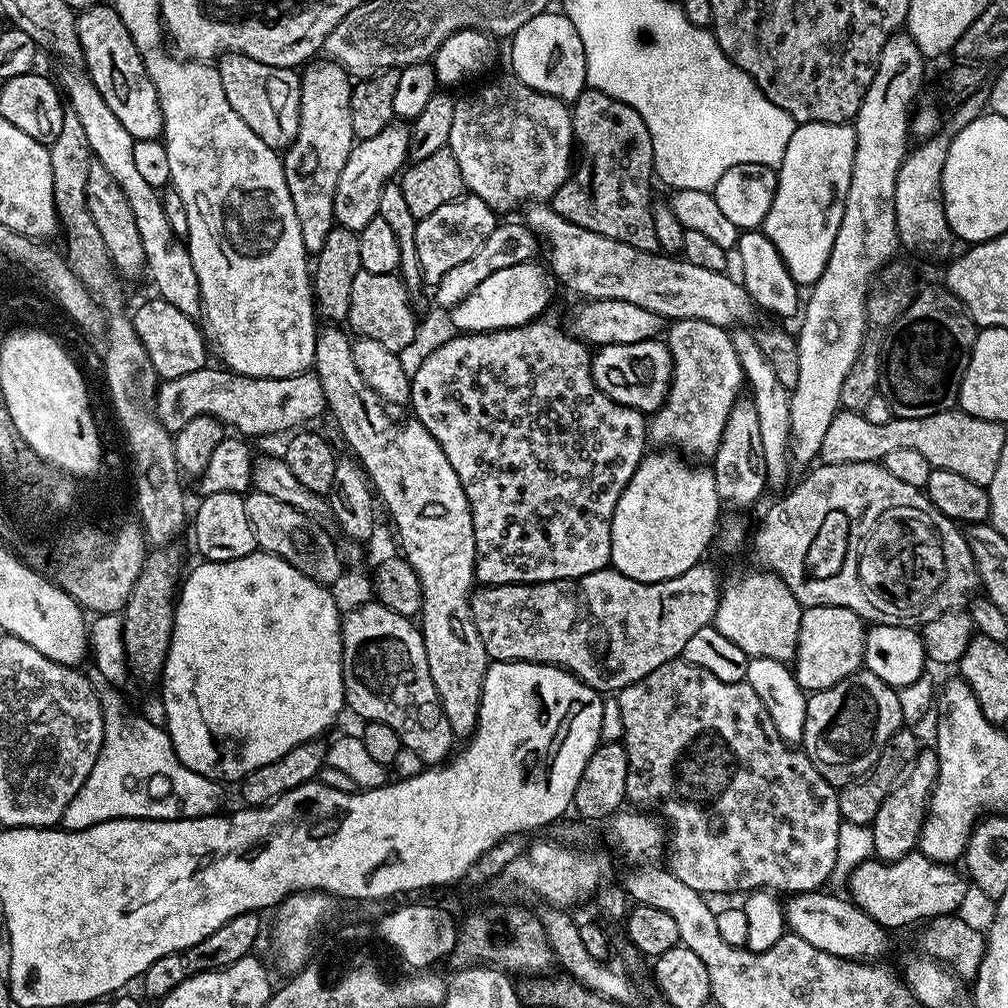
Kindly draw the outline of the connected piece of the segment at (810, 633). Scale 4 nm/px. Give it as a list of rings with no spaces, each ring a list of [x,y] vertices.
[[[814,606],[804,608],[800,613],[800,625],[798,626],[798,646],[794,661],[794,675],[798,686],[805,693],[821,692],[846,678],[850,674],[861,671],[864,662],[864,638],[866,635],[865,621],[854,610],[842,606]]]

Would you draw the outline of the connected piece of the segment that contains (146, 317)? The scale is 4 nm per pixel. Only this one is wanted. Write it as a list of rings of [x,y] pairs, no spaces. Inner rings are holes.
[[[159,298],[151,299],[146,301],[137,312],[133,311],[131,317],[140,341],[146,346],[146,352],[150,354],[150,362],[154,362],[157,377],[161,381],[173,380],[182,378],[182,374],[194,374],[194,370],[205,367],[209,363],[210,348],[201,325],[193,317],[182,314],[178,306],[170,306],[170,302]]]

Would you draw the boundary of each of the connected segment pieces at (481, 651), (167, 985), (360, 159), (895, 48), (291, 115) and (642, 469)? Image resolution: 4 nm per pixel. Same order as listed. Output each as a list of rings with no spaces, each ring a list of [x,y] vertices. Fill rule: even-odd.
[[[324,327],[316,333],[314,362],[312,363],[318,382],[322,382],[324,403],[327,411],[329,413],[332,411],[332,416],[336,419],[345,442],[356,451],[353,452],[355,459],[359,460],[361,467],[366,471],[383,507],[384,504],[388,507],[388,512],[396,523],[396,532],[400,535],[401,549],[399,548],[399,551],[404,559],[410,562],[410,566],[422,582],[424,601],[420,607],[418,627],[421,635],[424,636],[430,676],[437,688],[443,716],[449,719],[450,730],[453,731],[454,736],[456,738],[471,737],[478,722],[482,686],[490,657],[486,646],[482,646],[478,626],[474,626],[472,621],[472,594],[474,585],[477,583],[476,539],[472,511],[466,494],[462,490],[462,482],[458,482],[458,474],[454,474],[454,466],[450,466],[450,458],[446,458],[442,446],[430,434],[430,430],[426,430],[426,426],[422,426],[415,418],[409,418],[405,424],[399,424],[388,413],[389,405],[381,400],[380,395],[368,385],[366,378],[362,378],[362,374],[358,371],[358,362],[354,362],[352,349],[353,337],[343,327]]]
[[[255,912],[238,914],[230,918],[226,926],[214,930],[214,934],[202,938],[202,942],[181,952],[170,954],[166,958],[158,958],[158,962],[154,962],[154,966],[150,966],[143,974],[142,983],[144,983],[145,994],[163,998],[166,994],[170,994],[170,990],[174,990],[174,986],[186,982],[186,978],[199,972],[213,972],[215,968],[225,968],[238,962],[243,956],[249,955],[255,949],[252,947],[260,936],[260,918]]]
[[[400,122],[388,124],[374,138],[357,141],[342,168],[334,194],[334,212],[339,227],[359,233],[378,215],[381,190],[404,167],[408,160],[409,127]]]
[[[897,34],[889,38],[854,121],[856,129],[854,170],[850,178],[850,190],[846,194],[842,226],[838,226],[838,238],[834,238],[834,246],[830,250],[826,270],[822,270],[822,278],[818,278],[818,282],[811,285],[809,292],[812,293],[806,296],[806,303],[802,308],[804,321],[801,322],[800,332],[798,331],[796,336],[798,386],[790,390],[789,402],[792,423],[790,460],[793,465],[808,463],[811,465],[820,455],[822,438],[826,438],[826,430],[830,430],[830,422],[840,408],[842,382],[846,382],[846,374],[850,374],[850,366],[854,366],[860,348],[864,345],[866,329],[869,327],[866,314],[868,290],[876,273],[897,255],[895,180],[898,178],[899,168],[903,166],[904,159],[910,151],[909,145],[907,146],[908,140],[910,141],[910,113],[917,103],[916,95],[919,94],[920,83],[924,80],[924,64],[926,57],[920,53],[911,36]]]
[[[225,54],[219,57],[218,67],[222,78],[222,90],[226,90],[226,99],[238,118],[266,142],[266,146],[277,150],[287,150],[298,134],[300,121],[300,77],[294,68],[266,66],[254,62],[254,58]]]
[[[656,450],[653,456],[645,455],[622,490],[610,530],[610,564],[626,578],[662,582],[686,574],[705,559],[704,551],[711,546],[712,535],[717,535],[722,520],[722,501],[712,471],[692,464],[675,451]]]

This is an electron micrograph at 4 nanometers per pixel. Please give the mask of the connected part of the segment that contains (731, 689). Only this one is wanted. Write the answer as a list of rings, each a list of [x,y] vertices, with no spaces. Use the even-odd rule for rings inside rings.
[[[677,658],[667,660],[658,670],[646,674],[638,682],[628,684],[618,693],[620,709],[622,710],[622,726],[624,739],[622,741],[628,755],[628,773],[626,774],[626,797],[633,805],[644,810],[655,810],[666,821],[670,829],[670,848],[672,857],[666,861],[667,867],[690,890],[698,890],[702,894],[708,892],[740,892],[747,894],[757,890],[771,890],[777,894],[795,894],[797,892],[815,892],[823,889],[829,883],[835,868],[837,857],[838,832],[841,824],[838,810],[838,789],[814,766],[814,762],[799,747],[787,744],[778,734],[774,722],[768,713],[768,705],[762,702],[760,692],[752,689],[748,682],[731,684],[722,682],[722,678],[714,678],[710,670],[702,670],[691,664],[689,660]]]

